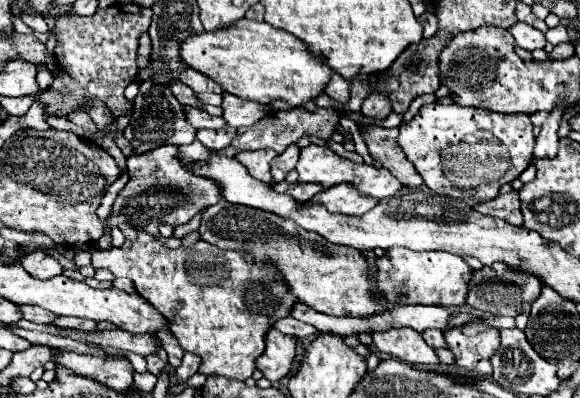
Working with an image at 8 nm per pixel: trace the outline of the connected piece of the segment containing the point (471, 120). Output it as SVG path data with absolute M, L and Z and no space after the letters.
M424 105L418 115L400 127L398 145L406 153L408 161L416 167L424 183L430 187L430 191L464 199L464 201L476 201L484 203L494 197L498 197L500 187L504 183L510 183L520 177L520 173L532 163L534 153L534 133L530 115L504 115L504 113L492 113L488 109L476 109L476 107L460 107L460 105Z

